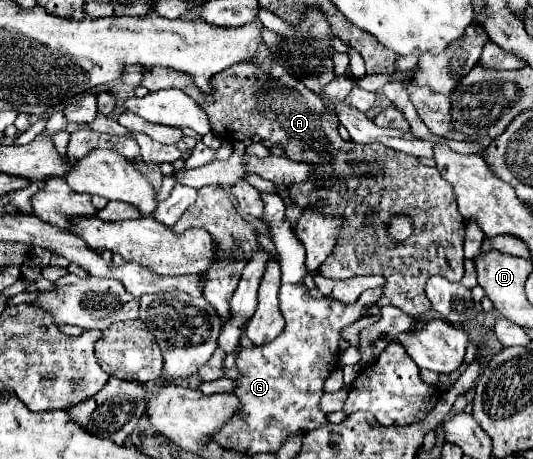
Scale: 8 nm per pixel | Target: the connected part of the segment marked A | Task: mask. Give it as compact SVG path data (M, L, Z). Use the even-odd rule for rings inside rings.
M235 64L223 70L213 78L215 86L215 96L209 98L201 93L191 82L191 79L182 72L177 72L172 68L154 67L147 70L142 77L142 86L150 92L160 89L179 89L199 102L199 106L209 114L211 130L221 138L221 140L247 140L247 138L261 138L271 142L271 146L281 146L283 156L299 162L315 162L315 178L309 178L307 182L287 186L287 198L299 206L299 208L319 208L319 212L337 212L343 218L341 234L335 242L335 248L331 256L319 266L319 274L325 278L353 278L353 276L373 276L379 274L387 282L383 286L383 294L377 300L377 306L395 306L401 308L405 314L417 318L419 314L425 314L431 310L431 302L425 296L425 284L431 276L443 276L451 282L459 282L465 274L463 262L463 242L465 242L465 220L457 210L455 204L455 194L449 182L441 178L437 168L423 166L415 156L399 154L383 144L353 144L345 142L337 128L339 120L335 118L335 112L327 110L323 106L319 96L313 96L295 76L291 76L283 66L275 64L271 66L269 72L265 72L261 66L251 64ZM351 162L371 162L371 166L381 166L379 174L375 178L355 178L351 174ZM395 214L405 214L413 222L413 232L407 240L403 242L393 242L389 240L389 220Z

